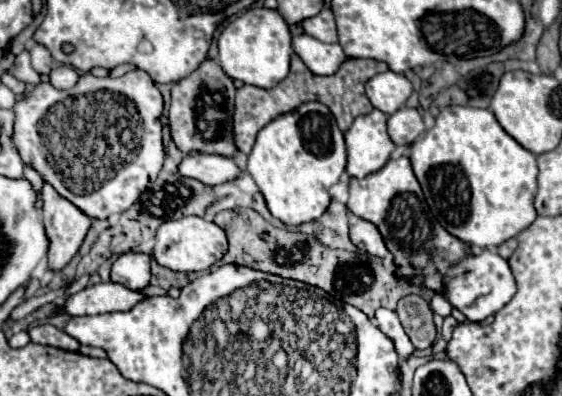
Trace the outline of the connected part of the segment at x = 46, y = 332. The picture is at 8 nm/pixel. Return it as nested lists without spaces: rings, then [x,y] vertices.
[[[43,324],[43,326],[35,326],[29,330],[29,336],[33,342],[37,344],[45,344],[45,346],[53,346],[53,348],[61,348],[61,350],[69,350],[69,352],[77,352],[79,350],[79,342],[75,338],[71,338],[69,334],[65,334],[63,330],[51,326],[51,324]]]

